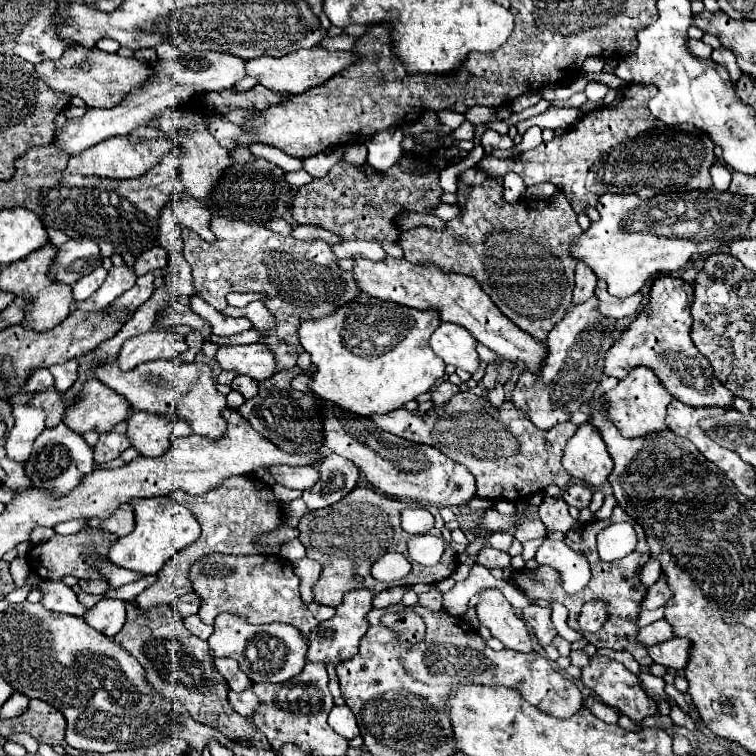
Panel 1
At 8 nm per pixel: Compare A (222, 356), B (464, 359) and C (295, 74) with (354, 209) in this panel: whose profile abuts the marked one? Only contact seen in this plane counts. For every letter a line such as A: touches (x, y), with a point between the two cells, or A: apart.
A: apart
B: apart
C: apart

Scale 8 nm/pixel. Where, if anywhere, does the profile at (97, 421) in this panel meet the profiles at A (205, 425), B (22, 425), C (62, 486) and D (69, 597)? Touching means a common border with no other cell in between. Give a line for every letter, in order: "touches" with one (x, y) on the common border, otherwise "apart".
A: touches (114, 390)
B: apart
C: touches (72, 429)
D: apart

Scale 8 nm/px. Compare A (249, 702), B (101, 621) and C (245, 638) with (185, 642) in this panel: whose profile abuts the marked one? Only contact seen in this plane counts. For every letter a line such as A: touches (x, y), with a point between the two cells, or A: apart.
A: touches (234, 707)
B: touches (125, 619)
C: touches (209, 647)

